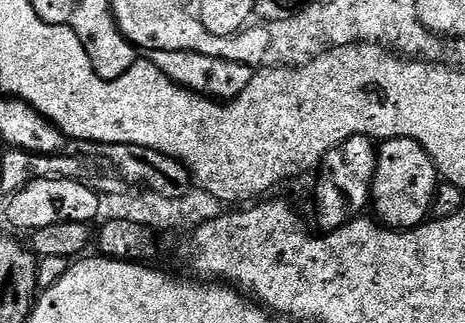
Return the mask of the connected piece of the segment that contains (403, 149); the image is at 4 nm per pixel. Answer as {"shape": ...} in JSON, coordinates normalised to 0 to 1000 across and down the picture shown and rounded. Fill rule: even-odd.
{"shape":[[[875,427],[830,433],[811,458],[811,523],[802,539],[798,644],[826,703],[847,712],[899,706],[916,690],[940,594],[944,548],[918,464]]]}

